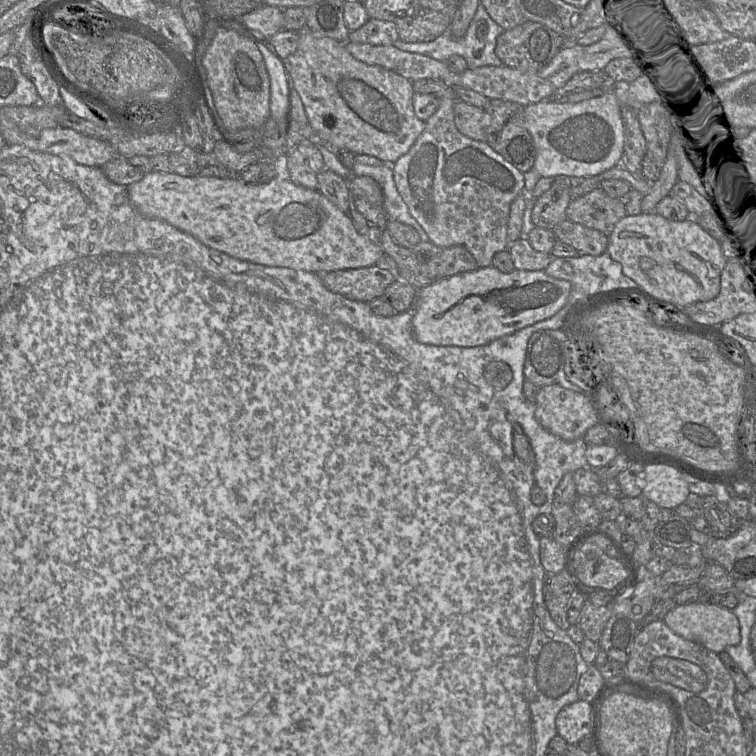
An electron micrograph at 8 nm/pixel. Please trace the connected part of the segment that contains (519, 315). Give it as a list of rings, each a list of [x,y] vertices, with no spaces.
[[[492,265],[479,267],[417,290],[413,335],[418,342],[433,346],[483,346],[553,316],[566,304],[570,292],[568,280],[551,277],[544,270],[503,273]]]

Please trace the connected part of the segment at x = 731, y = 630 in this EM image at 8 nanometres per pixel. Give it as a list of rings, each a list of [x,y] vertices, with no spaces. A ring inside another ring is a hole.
[[[695,602],[677,605],[666,614],[664,621],[676,634],[715,653],[721,653],[727,647],[737,645],[741,640],[738,618],[732,610],[717,603]]]

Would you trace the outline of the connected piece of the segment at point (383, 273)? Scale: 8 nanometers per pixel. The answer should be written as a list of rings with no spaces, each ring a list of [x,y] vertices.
[[[373,265],[323,273],[321,280],[331,292],[352,300],[370,302],[382,297],[386,288],[396,281],[397,277],[388,270]]]

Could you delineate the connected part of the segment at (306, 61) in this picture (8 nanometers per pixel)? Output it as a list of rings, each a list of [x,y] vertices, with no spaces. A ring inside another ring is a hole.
[[[308,29],[295,31],[300,31],[297,49],[283,61],[287,79],[292,80],[302,100],[309,125],[336,155],[336,151],[346,150],[355,155],[376,157],[387,165],[394,164],[410,150],[425,128],[425,122],[415,115],[413,109],[415,92],[412,82],[384,67],[355,59],[341,42],[315,35]]]

